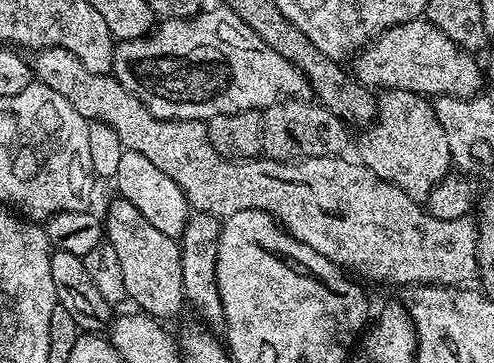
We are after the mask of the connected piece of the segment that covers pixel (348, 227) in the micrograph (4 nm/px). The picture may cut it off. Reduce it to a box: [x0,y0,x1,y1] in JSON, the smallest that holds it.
[32,47,478,287]

